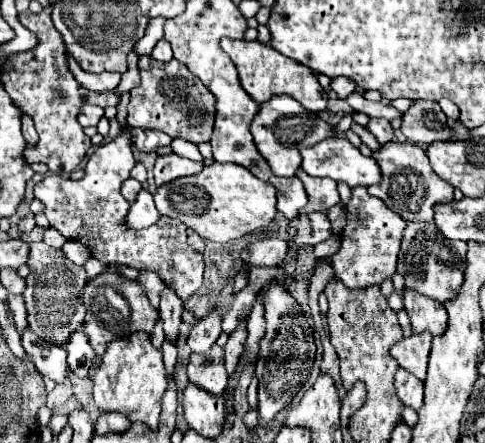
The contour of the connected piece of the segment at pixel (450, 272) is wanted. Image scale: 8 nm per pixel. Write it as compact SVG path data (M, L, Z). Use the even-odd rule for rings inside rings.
M409 221L401 239L397 271L405 277L405 287L419 289L419 293L435 297L439 303L445 303L447 299L455 297L459 285L463 283L465 253L467 243L445 239L439 233L435 221Z

